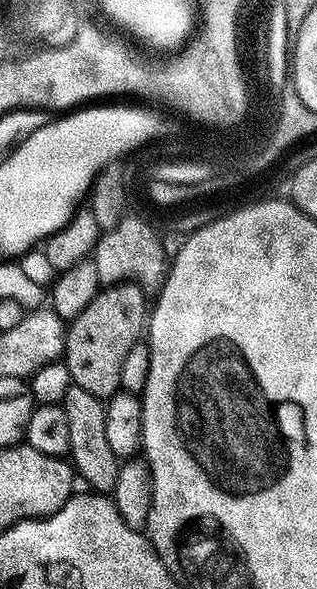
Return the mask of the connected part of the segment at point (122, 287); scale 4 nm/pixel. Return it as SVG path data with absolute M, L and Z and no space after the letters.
M131 280L107 285L99 289L98 295L80 312L80 316L69 319L66 326L66 348L64 361L70 381L75 386L92 392L92 396L107 399L122 389L120 367L132 349L143 337L148 326L148 302L145 289Z

